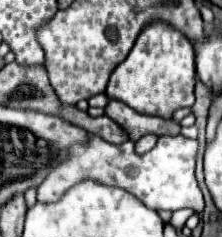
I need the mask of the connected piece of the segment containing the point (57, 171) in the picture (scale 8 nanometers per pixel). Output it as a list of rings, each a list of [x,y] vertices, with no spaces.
[[[88,132],[86,142],[78,142],[78,146],[70,146],[70,154],[66,162],[60,162],[50,170],[44,182],[38,186],[40,202],[58,200],[70,186],[80,180],[96,180],[108,186],[118,186],[134,194],[144,206],[152,210],[180,210],[192,208],[198,214],[204,210],[204,198],[194,178],[194,162],[198,152],[198,140],[190,140],[184,136],[160,136],[156,146],[146,154],[136,154],[134,142],[126,140],[122,144],[110,144],[102,136]]]

